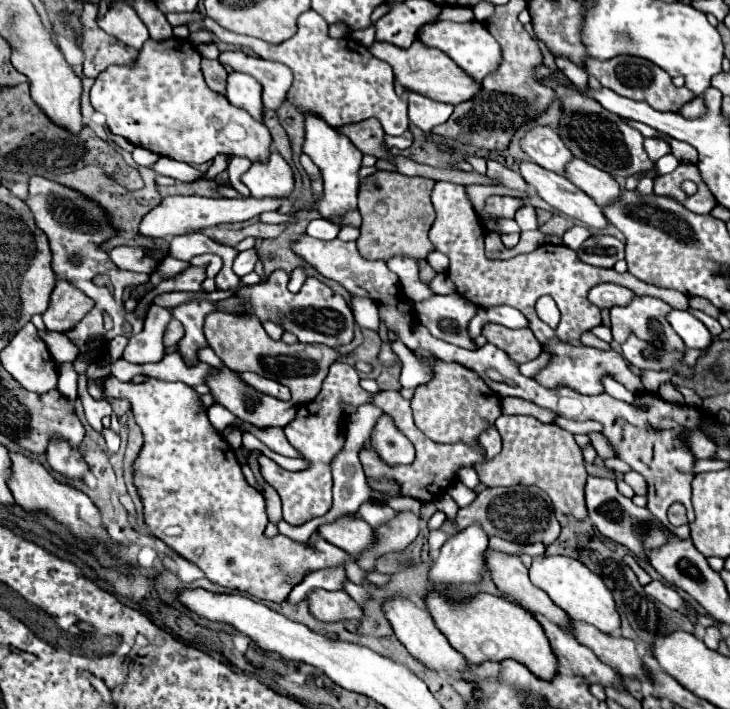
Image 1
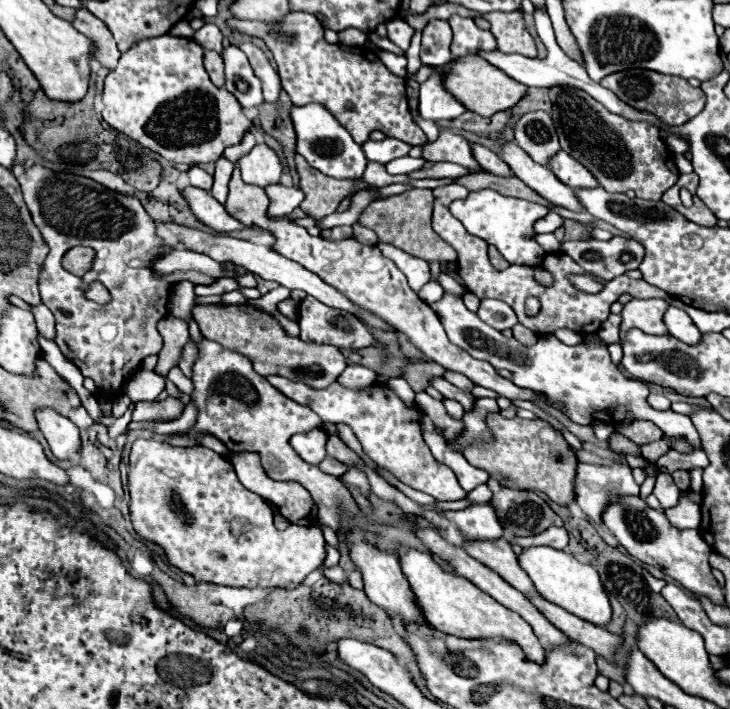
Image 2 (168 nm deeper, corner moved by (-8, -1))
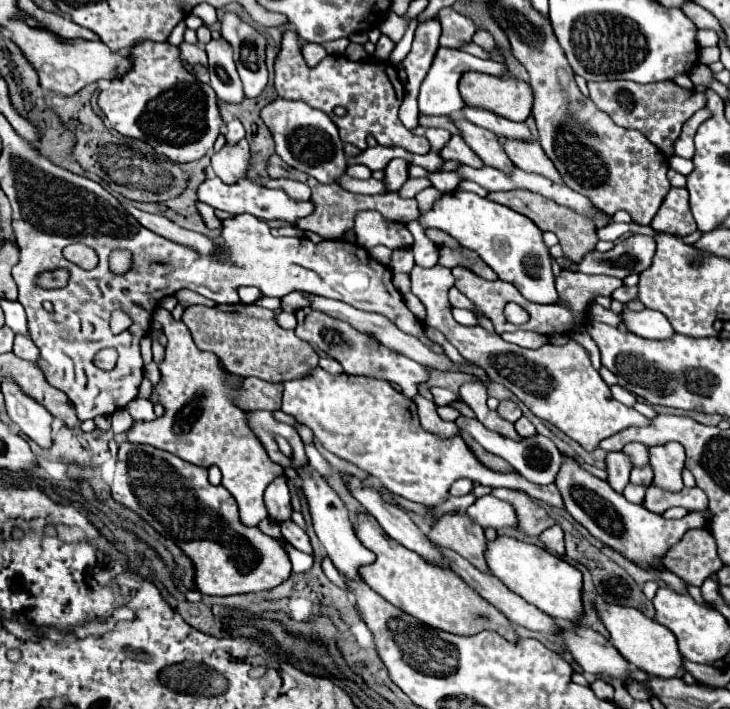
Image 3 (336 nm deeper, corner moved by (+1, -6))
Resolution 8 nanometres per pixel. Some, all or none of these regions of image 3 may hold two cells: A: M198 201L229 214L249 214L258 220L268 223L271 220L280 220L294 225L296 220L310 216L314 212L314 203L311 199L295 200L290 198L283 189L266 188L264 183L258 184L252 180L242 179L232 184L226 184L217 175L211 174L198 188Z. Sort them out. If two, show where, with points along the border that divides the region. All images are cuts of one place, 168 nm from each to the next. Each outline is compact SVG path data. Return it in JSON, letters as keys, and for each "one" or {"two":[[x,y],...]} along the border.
{"A":"one"}

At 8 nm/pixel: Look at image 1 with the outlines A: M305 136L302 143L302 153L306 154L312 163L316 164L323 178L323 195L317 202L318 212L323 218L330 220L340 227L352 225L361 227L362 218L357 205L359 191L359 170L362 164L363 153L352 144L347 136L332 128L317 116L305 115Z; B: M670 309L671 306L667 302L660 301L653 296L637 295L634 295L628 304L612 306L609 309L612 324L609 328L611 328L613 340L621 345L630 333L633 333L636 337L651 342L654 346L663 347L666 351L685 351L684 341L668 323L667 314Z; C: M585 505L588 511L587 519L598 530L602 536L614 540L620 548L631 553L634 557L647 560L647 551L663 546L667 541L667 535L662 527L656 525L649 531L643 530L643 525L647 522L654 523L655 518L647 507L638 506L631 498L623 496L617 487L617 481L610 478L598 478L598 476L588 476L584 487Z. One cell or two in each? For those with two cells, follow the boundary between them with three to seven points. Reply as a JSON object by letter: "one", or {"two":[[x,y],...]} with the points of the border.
{"A":"one","B":"one","C":"one"}

